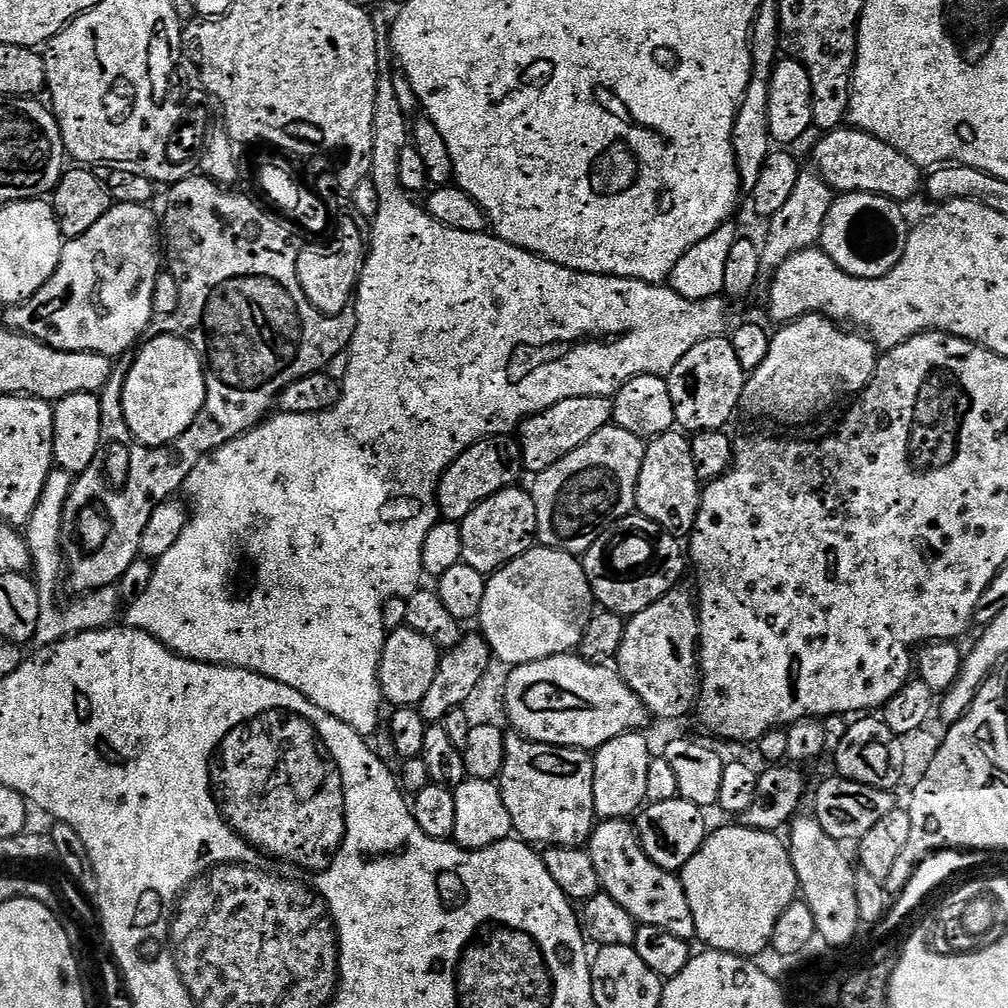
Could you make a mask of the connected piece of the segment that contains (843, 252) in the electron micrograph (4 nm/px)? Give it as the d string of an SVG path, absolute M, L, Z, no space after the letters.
M850 192L835 197L830 206L830 214L826 214L824 229L820 235L819 247L838 265L846 274L858 278L882 278L898 266L902 254L906 250L906 242L910 231L910 223L904 217L904 212L895 200L887 200L885 196L875 196L869 192Z

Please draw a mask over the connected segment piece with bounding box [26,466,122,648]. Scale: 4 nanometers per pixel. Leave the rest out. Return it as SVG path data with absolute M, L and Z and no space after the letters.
M53 467L46 478L46 486L42 486L42 498L38 498L38 506L34 506L34 514L26 525L28 549L32 555L31 571L34 573L36 589L40 595L40 613L38 614L38 630L34 641L36 648L54 646L60 640L77 636L83 632L96 632L113 623L116 611L122 607L122 601L115 591L93 590L75 597L73 604L60 605L60 575L66 572L66 561L60 535L62 534L62 514L66 510L66 502L72 493L73 473L63 468Z

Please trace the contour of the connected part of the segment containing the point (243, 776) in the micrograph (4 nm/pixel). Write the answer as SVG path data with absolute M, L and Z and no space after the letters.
M272 708L253 720L239 724L220 747L211 766L212 794L220 814L240 836L241 841L257 844L280 860L289 860L300 868L319 874L332 864L346 834L346 790L342 786L340 760L328 748L320 724L296 708Z

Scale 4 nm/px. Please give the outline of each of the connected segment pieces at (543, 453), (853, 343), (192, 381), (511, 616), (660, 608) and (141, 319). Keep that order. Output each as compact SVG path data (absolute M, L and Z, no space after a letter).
M587 396L586 398L566 398L566 402L558 402L554 406L542 410L538 414L534 414L529 420L525 420L521 423L518 429L518 441L523 467L527 469L528 472L530 470L532 474L548 470L550 466L554 466L554 462L566 458L566 454L578 450L578 446L582 446L582 442L590 442L590 438L594 438L594 434L598 434L598 430L607 428L611 424L612 401L609 397Z
M819 314L799 316L781 328L784 329L772 336L766 362L762 362L762 366L758 366L758 370L754 370L744 381L740 399L743 411L748 411L752 416L769 416L784 424L800 424L803 420L826 411L839 396L855 397L872 381L872 376L876 373L878 349L867 335L856 330L847 332L844 329L847 327Z
M163 333L148 341L129 365L123 386L123 414L128 429L150 448L160 448L177 440L201 412L208 393L203 357L185 337Z
M532 546L509 564L496 569L487 577L487 581L488 589L486 598L482 598L478 628L499 663L507 666L529 664L579 649L582 634L594 611L594 597L584 573L584 565L577 557L568 552L559 552L556 548Z
M677 586L667 592L658 602L646 606L625 623L622 646L614 661L621 678L638 694L638 698L646 706L649 717L660 720L680 720L698 702L702 669L700 667L700 613L697 601L691 591L683 592L683 587Z
M113 203L111 210L106 214L102 214L102 218L98 218L98 222L94 222L94 226L90 226L90 230L86 230L86 234L82 234L78 238L65 243L62 250L62 258L58 262L58 270L54 270L50 282L46 282L46 286L42 286L42 290L38 290L38 294L34 294L23 304L17 304L7 309L7 327L11 331L20 332L23 336L29 336L35 340L40 340L43 344L49 344L51 348L56 348L59 352L97 352L103 356L111 356L113 358L123 357L125 355L124 351L147 330L148 323L151 320L153 323L154 320L152 310L154 286L162 271L162 228L158 223L157 213L155 216L151 212L152 210L147 204Z

